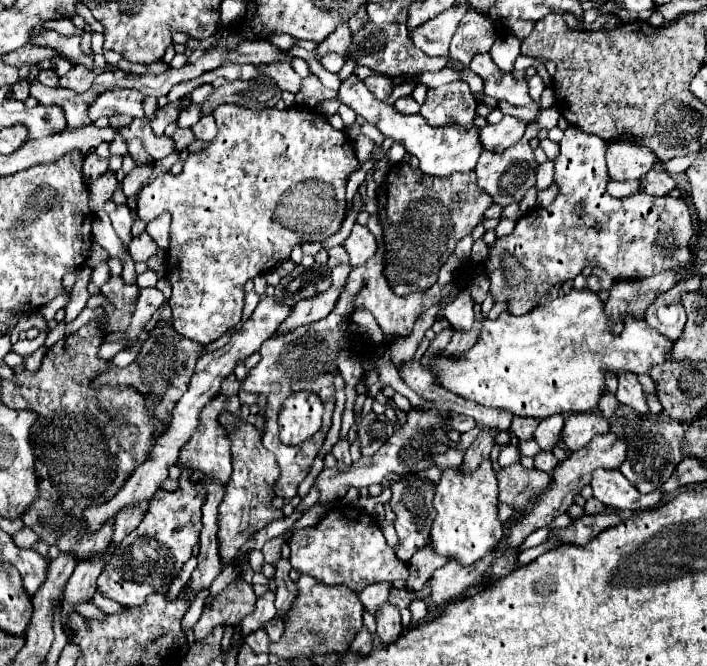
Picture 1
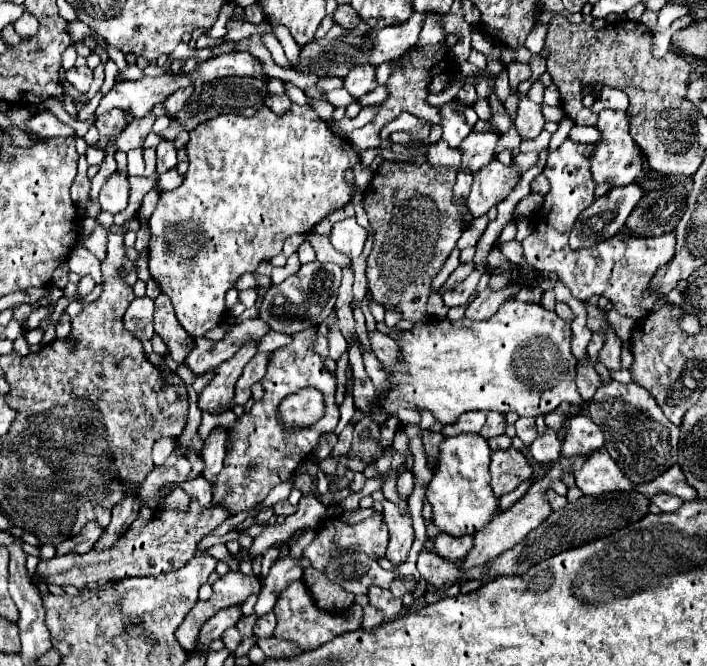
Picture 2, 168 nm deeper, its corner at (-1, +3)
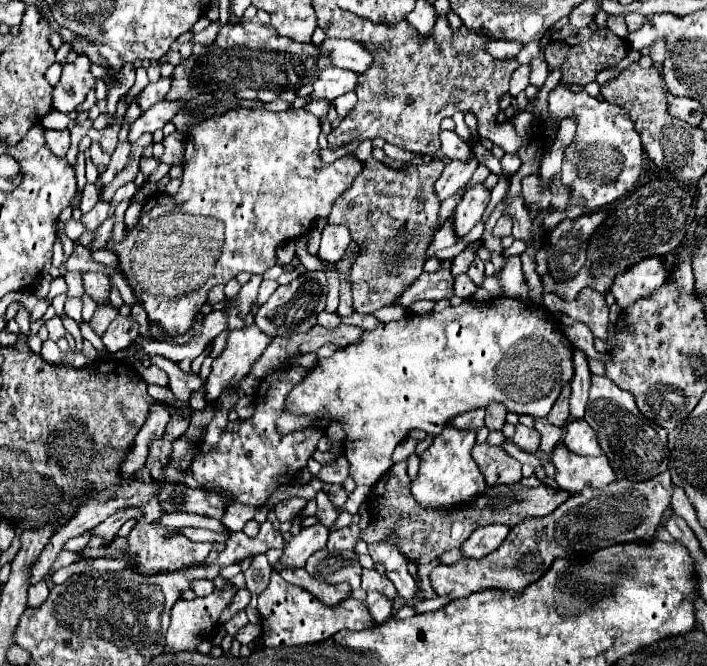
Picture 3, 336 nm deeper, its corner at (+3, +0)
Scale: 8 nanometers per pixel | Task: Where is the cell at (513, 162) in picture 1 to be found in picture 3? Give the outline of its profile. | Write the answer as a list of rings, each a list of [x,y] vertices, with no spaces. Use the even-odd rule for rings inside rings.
[[[476,184],[476,186],[466,190],[464,198],[456,206],[454,222],[452,222],[454,230],[456,230],[456,234],[460,238],[464,234],[468,234],[480,222],[484,210],[486,210],[488,200],[490,200],[490,192],[484,188],[484,184]]]

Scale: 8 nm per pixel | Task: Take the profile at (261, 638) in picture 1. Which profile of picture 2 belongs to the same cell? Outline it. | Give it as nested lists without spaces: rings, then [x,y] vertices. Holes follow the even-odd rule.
[[[252,613],[250,617],[240,617],[240,621],[236,623],[236,627],[238,627],[238,631],[240,631],[240,635],[242,637],[254,637],[254,625],[256,625],[256,615]]]

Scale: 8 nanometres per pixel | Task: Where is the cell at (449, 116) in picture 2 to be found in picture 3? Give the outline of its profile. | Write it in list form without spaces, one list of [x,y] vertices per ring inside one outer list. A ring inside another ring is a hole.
[[[442,132],[440,140],[442,140],[442,148],[440,148],[442,156],[450,160],[462,160],[462,162],[468,162],[468,158],[474,158],[472,148],[464,140],[460,140],[454,132]]]

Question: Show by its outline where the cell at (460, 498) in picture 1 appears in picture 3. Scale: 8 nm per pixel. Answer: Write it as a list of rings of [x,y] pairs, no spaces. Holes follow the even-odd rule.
[[[450,424],[444,426],[442,434],[438,434],[434,442],[428,446],[428,450],[420,456],[420,470],[418,476],[412,480],[412,496],[418,500],[420,506],[450,510],[452,506],[470,502],[486,488],[486,482],[470,456],[474,444],[476,436],[472,430],[456,430]]]

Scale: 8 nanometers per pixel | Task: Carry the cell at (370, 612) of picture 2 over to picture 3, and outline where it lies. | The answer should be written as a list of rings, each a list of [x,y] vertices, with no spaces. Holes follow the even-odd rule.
[[[368,592],[368,608],[370,608],[370,614],[374,618],[374,622],[384,622],[390,614],[392,614],[392,600],[378,594],[378,592]]]

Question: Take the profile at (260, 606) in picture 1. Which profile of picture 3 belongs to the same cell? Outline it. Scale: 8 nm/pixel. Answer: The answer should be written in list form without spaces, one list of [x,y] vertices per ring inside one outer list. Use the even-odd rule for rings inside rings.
[[[314,524],[314,526],[302,528],[284,546],[284,554],[280,558],[280,564],[286,568],[302,568],[314,552],[318,552],[326,546],[326,540],[328,540],[328,528],[326,526]]]

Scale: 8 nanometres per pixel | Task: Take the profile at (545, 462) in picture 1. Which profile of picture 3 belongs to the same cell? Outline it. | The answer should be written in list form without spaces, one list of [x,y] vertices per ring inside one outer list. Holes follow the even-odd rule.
[[[534,418],[534,428],[540,432],[542,442],[540,442],[540,450],[542,452],[552,452],[552,448],[560,442],[562,438],[562,430],[558,426],[552,426],[546,418]]]

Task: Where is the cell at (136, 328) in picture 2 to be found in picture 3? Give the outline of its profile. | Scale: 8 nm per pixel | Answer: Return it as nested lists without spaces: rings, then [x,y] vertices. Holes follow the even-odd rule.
[[[118,316],[110,326],[108,330],[104,332],[102,336],[102,344],[104,348],[114,354],[126,346],[130,346],[138,336],[138,324],[132,316]]]

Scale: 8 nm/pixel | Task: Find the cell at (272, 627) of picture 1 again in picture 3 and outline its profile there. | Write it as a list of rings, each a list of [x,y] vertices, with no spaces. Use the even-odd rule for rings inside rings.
[[[246,624],[244,628],[238,630],[238,634],[236,634],[234,638],[236,638],[240,644],[250,644],[250,642],[254,642],[254,640],[260,636],[260,632],[262,632],[260,624]]]

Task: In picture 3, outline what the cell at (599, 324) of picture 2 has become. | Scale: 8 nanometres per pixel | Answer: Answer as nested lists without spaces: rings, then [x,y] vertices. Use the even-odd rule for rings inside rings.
[[[586,286],[578,292],[578,296],[572,302],[564,302],[560,300],[560,296],[548,292],[544,294],[544,306],[552,314],[564,310],[570,318],[584,322],[596,338],[608,340],[608,306],[604,294]]]

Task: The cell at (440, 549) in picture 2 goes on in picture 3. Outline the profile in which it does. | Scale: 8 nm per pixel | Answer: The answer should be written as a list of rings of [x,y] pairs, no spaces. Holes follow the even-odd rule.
[[[496,524],[474,530],[472,536],[462,546],[464,558],[482,558],[494,552],[504,542],[508,532],[510,532],[510,526],[496,526]]]

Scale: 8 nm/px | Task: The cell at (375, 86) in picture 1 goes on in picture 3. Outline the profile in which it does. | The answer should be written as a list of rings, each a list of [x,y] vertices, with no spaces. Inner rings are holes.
[[[326,66],[318,80],[312,84],[312,98],[314,100],[336,100],[338,96],[356,88],[358,76],[350,70],[340,70],[336,66]]]

